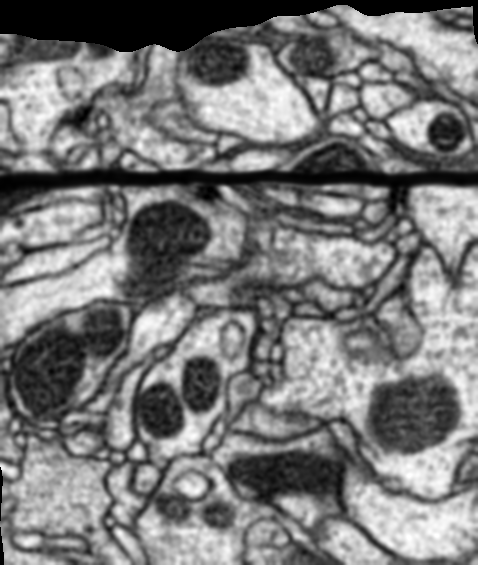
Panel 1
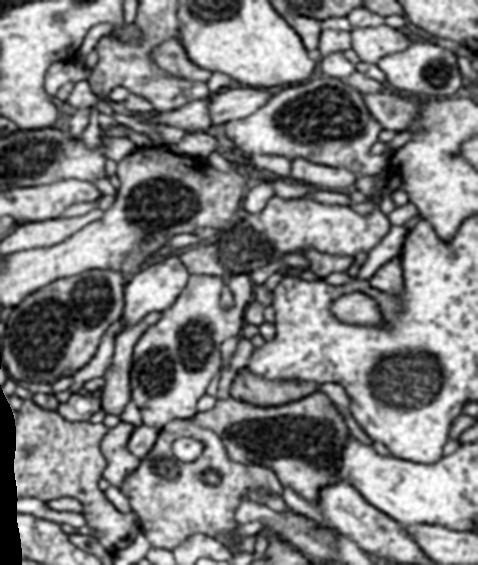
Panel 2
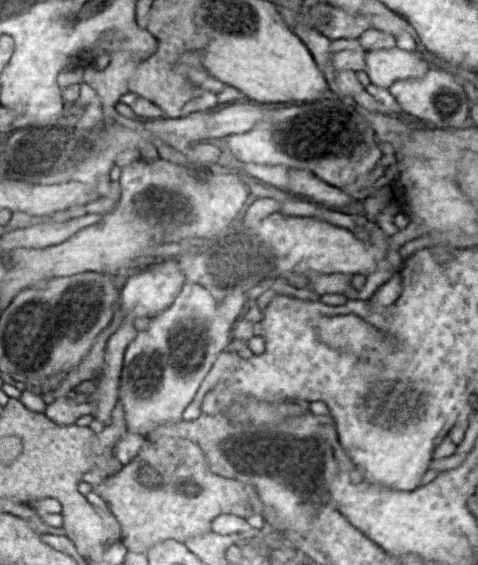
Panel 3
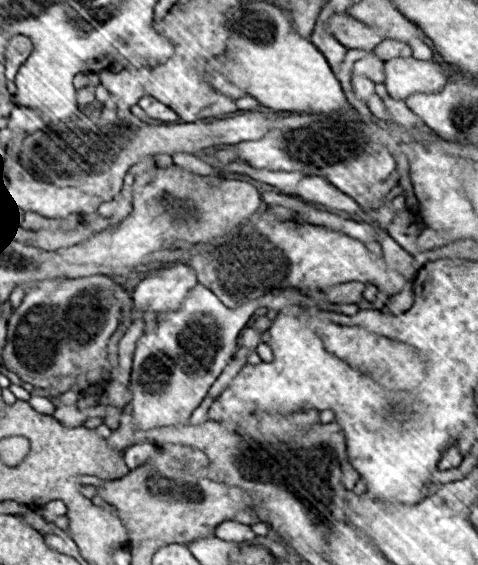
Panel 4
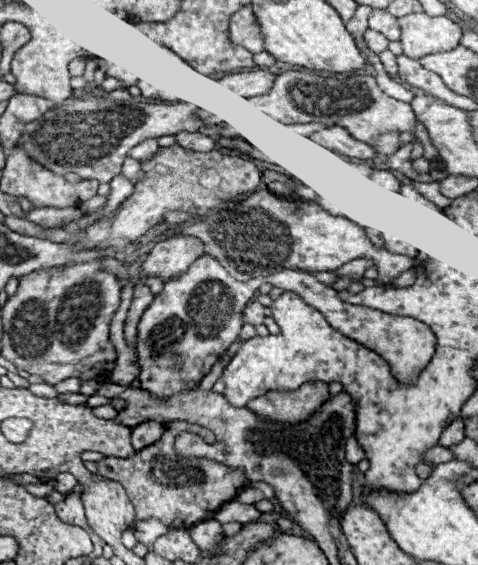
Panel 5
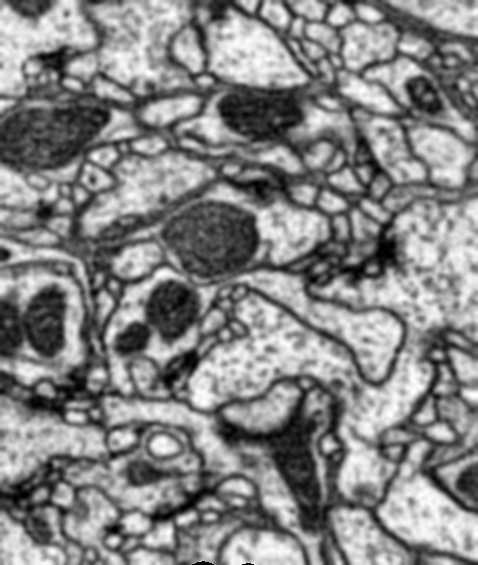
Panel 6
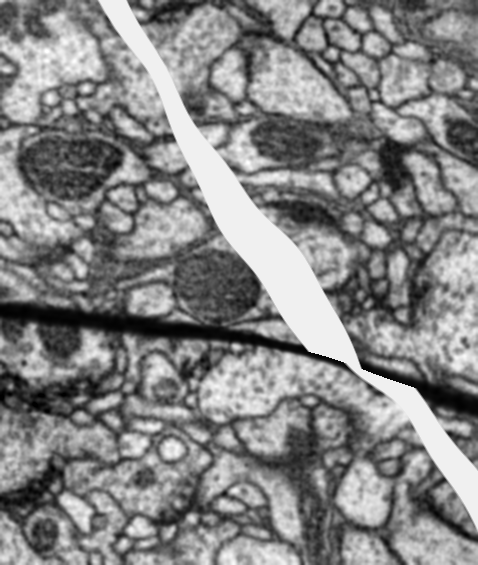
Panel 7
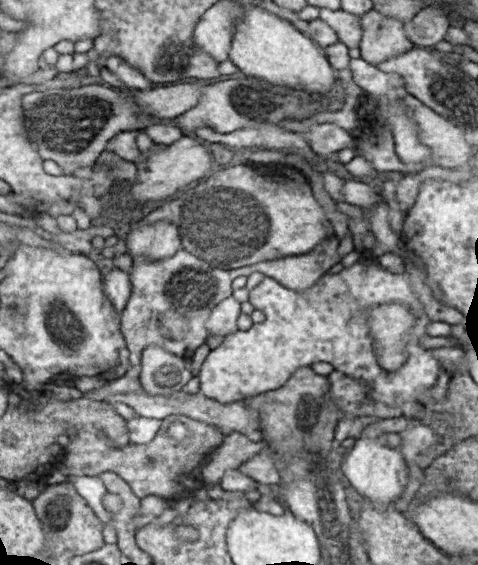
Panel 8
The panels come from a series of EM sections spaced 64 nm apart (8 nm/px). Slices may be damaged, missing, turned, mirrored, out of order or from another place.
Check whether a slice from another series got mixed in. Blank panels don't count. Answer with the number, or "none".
none

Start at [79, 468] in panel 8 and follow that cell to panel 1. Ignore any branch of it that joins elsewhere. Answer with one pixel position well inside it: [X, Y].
[183, 540]

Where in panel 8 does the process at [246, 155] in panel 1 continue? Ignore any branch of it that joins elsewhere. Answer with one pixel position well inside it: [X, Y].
[165, 102]

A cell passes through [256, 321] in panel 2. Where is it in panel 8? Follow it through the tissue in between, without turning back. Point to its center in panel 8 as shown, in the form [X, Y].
[223, 322]

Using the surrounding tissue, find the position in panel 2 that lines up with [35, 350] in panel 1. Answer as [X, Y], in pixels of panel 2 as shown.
[28, 314]

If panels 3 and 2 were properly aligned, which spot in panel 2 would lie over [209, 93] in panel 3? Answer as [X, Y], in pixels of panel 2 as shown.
[200, 82]

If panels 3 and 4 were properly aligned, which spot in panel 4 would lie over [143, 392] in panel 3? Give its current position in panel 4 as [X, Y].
[151, 396]

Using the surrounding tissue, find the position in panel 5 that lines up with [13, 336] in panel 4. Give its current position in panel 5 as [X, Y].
[7, 329]

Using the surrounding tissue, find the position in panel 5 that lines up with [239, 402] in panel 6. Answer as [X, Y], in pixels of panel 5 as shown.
[271, 401]

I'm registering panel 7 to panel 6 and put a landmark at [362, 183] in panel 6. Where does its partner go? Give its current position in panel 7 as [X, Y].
[400, 215]

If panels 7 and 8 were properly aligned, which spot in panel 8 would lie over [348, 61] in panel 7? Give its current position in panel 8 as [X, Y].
[328, 20]

